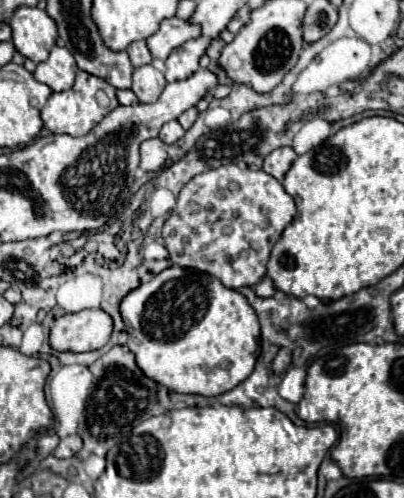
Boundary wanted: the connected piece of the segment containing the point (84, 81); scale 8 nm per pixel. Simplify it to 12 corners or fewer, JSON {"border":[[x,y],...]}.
{"border":[[78,72],[54,92],[42,120],[54,134],[84,136],[118,106],[116,88]]}

